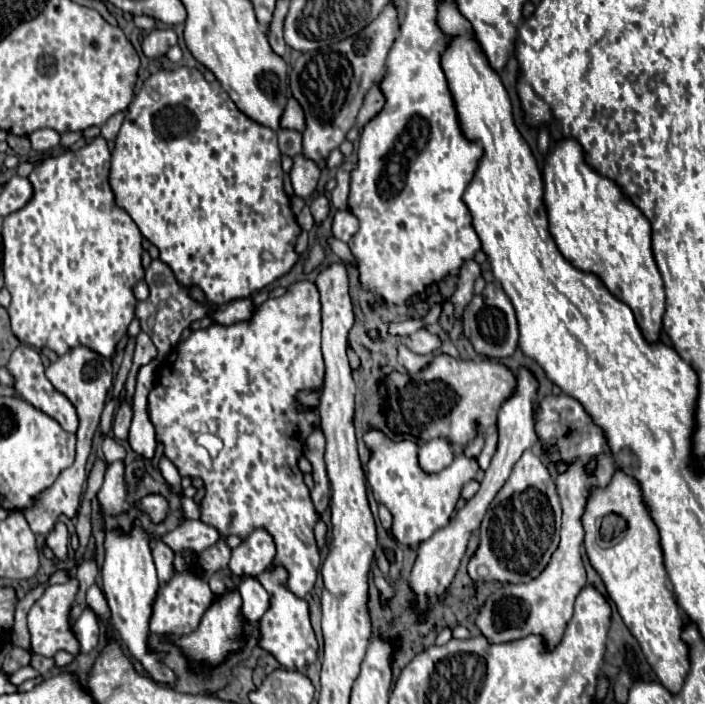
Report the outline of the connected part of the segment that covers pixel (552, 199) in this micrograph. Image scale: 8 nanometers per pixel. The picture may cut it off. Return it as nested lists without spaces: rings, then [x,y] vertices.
[[[561,139],[551,145],[545,165],[543,165],[543,205],[547,209],[547,219],[549,219],[549,231],[563,253],[567,261],[571,261],[575,267],[595,273],[605,287],[623,303],[631,307],[635,313],[635,319],[645,335],[647,341],[655,343],[659,339],[661,331],[661,319],[665,311],[665,291],[663,291],[663,281],[651,251],[651,223],[647,217],[641,213],[637,205],[619,191],[619,185],[605,175],[599,175],[591,165],[587,165],[583,147],[575,143],[575,139]]]

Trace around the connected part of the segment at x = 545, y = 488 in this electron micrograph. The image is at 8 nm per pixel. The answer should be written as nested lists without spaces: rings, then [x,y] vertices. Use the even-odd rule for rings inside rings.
[[[527,449],[487,509],[481,523],[481,545],[469,561],[471,579],[501,583],[527,583],[535,579],[559,545],[559,529],[561,505],[555,481],[541,457]]]

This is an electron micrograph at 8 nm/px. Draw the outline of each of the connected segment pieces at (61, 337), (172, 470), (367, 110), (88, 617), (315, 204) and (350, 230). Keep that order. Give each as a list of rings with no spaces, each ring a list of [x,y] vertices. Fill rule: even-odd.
[[[97,137],[93,139],[89,145],[85,145],[83,149],[77,149],[77,151],[65,151],[57,157],[51,157],[51,159],[45,159],[39,167],[33,169],[33,173],[29,175],[29,181],[33,183],[33,197],[31,201],[5,217],[3,221],[3,245],[5,245],[5,259],[3,259],[3,273],[5,273],[5,287],[9,289],[11,293],[11,305],[7,307],[7,313],[9,313],[9,319],[11,319],[11,329],[13,329],[13,335],[25,343],[25,345],[31,345],[35,349],[41,349],[41,347],[47,347],[51,351],[55,351],[57,355],[65,355],[69,349],[73,347],[79,347],[79,345],[85,345],[89,347],[91,351],[111,359],[115,355],[115,345],[121,341],[121,337],[127,333],[127,327],[129,323],[133,321],[135,317],[135,295],[133,295],[133,287],[143,281],[143,275],[145,275],[145,269],[141,265],[141,253],[143,253],[143,247],[141,247],[141,231],[139,227],[135,225],[135,221],[127,215],[127,211],[123,211],[117,203],[115,203],[115,193],[109,185],[109,169],[111,169],[111,153],[109,153],[109,147],[107,147],[107,141],[103,137]]]
[[[165,455],[159,459],[159,469],[161,469],[165,481],[171,485],[171,490],[177,494],[181,493],[181,475],[179,475],[177,467],[175,467],[175,465],[165,457]]]
[[[379,79],[373,83],[373,87],[367,91],[367,95],[363,97],[363,105],[359,109],[359,115],[357,115],[357,123],[355,127],[363,129],[375,115],[379,115],[379,111],[383,111],[383,91],[379,91]]]
[[[85,607],[83,613],[79,615],[79,619],[75,621],[73,631],[79,637],[83,651],[89,653],[97,645],[97,639],[99,639],[99,621],[97,621],[97,615],[89,607]]]
[[[315,197],[311,201],[311,215],[313,215],[317,225],[321,225],[321,221],[327,219],[327,215],[329,215],[329,201],[327,201],[327,197]]]
[[[337,211],[333,219],[333,235],[341,241],[349,241],[359,229],[359,221],[351,211]]]

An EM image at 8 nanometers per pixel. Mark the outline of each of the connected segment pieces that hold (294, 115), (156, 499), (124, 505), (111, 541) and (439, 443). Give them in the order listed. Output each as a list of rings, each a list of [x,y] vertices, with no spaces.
[[[293,97],[289,99],[289,103],[285,107],[285,113],[281,117],[281,127],[295,129],[295,131],[303,133],[303,127],[305,127],[305,123],[303,123],[303,109],[299,107],[299,103],[295,103]]]
[[[149,493],[135,505],[141,513],[147,513],[153,523],[161,523],[169,513],[169,501],[159,493]]]
[[[115,461],[105,471],[103,487],[97,491],[97,501],[107,515],[123,515],[125,511],[133,509],[127,501],[129,487],[125,483],[125,463]]]
[[[135,523],[129,535],[123,535],[121,531],[107,531],[105,563],[101,575],[103,575],[103,591],[111,607],[113,625],[119,631],[121,641],[129,649],[131,657],[135,657],[143,665],[143,669],[151,675],[153,681],[173,683],[175,673],[165,665],[165,653],[157,653],[149,649],[149,619],[159,589],[159,581],[157,581],[157,571],[153,565],[147,535],[139,527],[139,523]]]
[[[431,439],[419,449],[419,465],[427,473],[439,473],[453,463],[453,449],[447,439]]]

